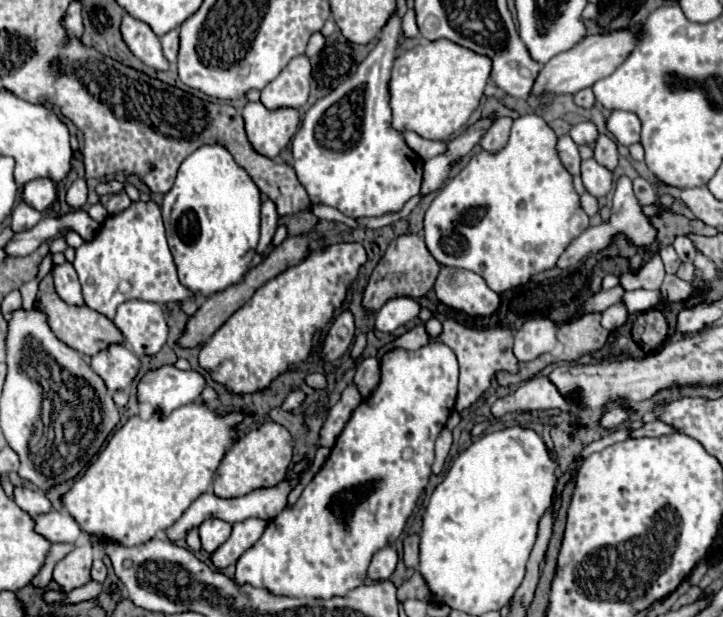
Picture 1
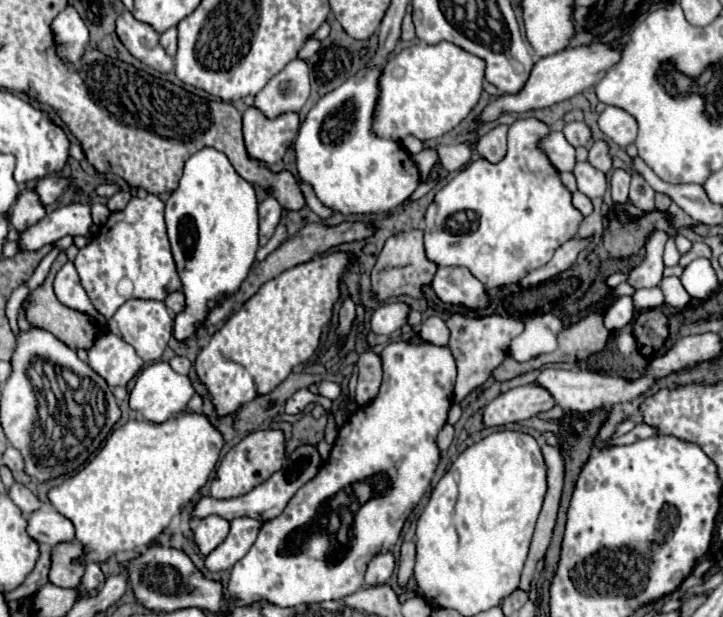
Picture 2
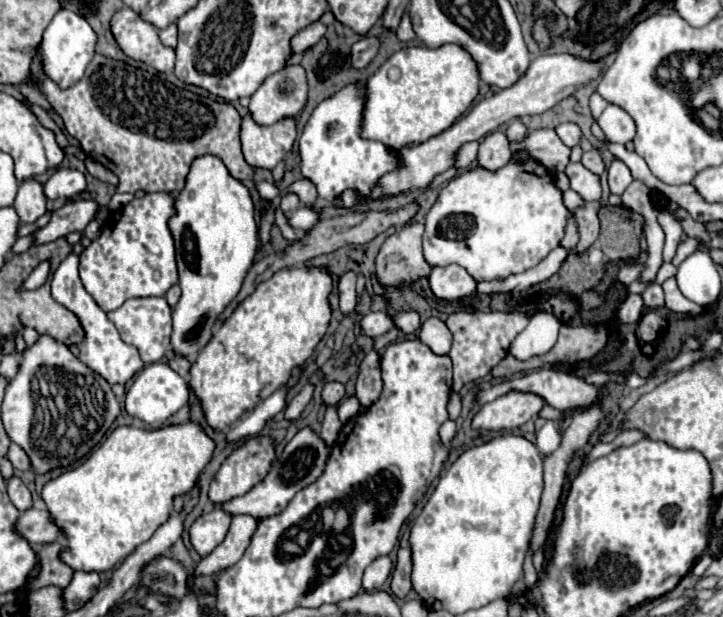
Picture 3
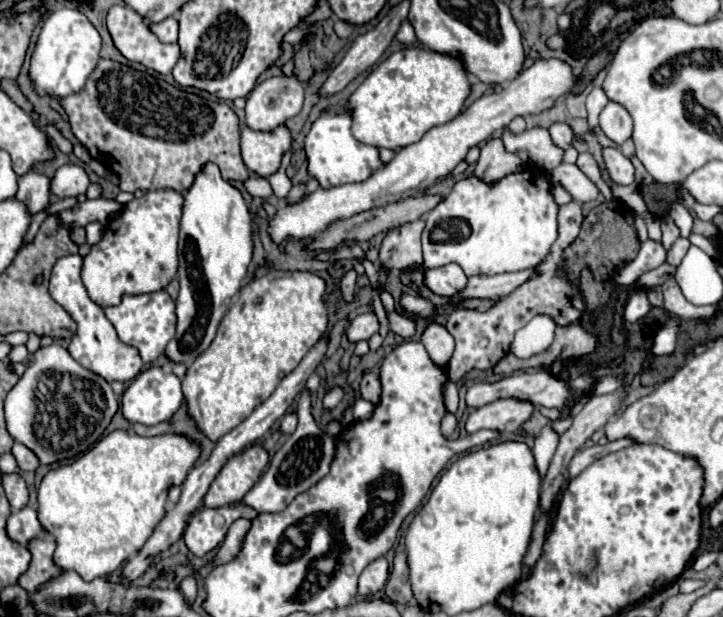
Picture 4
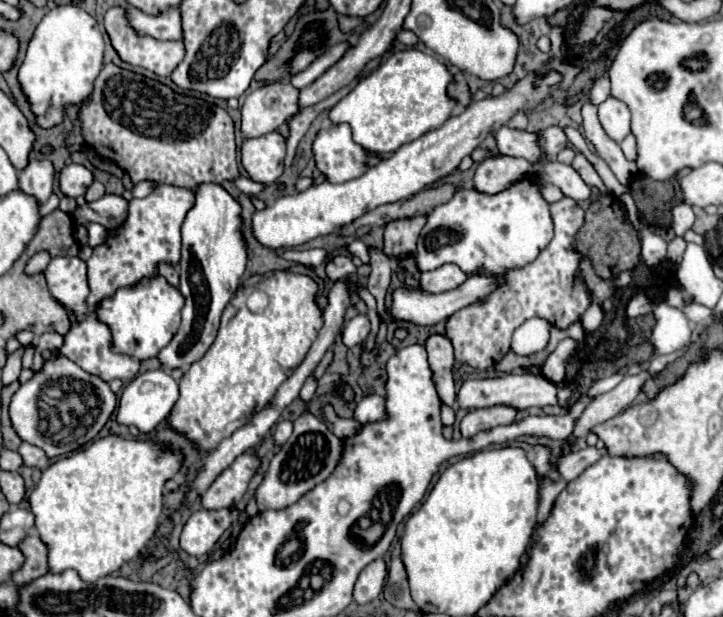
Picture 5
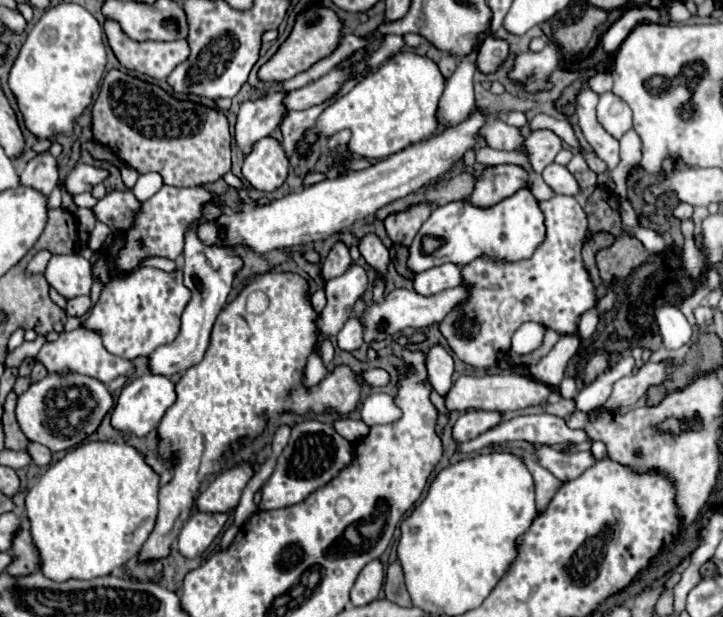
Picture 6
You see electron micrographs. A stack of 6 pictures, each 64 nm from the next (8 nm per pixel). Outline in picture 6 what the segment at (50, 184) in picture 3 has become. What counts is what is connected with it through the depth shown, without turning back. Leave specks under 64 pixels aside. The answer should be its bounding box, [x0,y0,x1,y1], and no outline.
[66,164,110,196]

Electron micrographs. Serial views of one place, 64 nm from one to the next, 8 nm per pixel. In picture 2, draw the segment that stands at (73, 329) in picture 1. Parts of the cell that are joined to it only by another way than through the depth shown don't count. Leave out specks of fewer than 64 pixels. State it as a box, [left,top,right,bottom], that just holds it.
[22,252,98,350]

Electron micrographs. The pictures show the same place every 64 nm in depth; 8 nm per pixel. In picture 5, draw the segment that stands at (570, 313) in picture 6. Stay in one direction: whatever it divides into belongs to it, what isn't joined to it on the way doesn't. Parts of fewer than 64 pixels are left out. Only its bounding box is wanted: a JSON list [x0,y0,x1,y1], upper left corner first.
[446,198,590,370]

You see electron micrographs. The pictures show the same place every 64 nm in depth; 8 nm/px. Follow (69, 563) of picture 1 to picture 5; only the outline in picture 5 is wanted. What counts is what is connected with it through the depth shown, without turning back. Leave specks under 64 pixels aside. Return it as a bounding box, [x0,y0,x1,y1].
[12,530,48,584]

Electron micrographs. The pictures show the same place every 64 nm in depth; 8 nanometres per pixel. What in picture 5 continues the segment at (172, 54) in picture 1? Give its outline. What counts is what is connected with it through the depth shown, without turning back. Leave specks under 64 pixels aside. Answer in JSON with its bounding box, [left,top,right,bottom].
[126,6,182,41]

